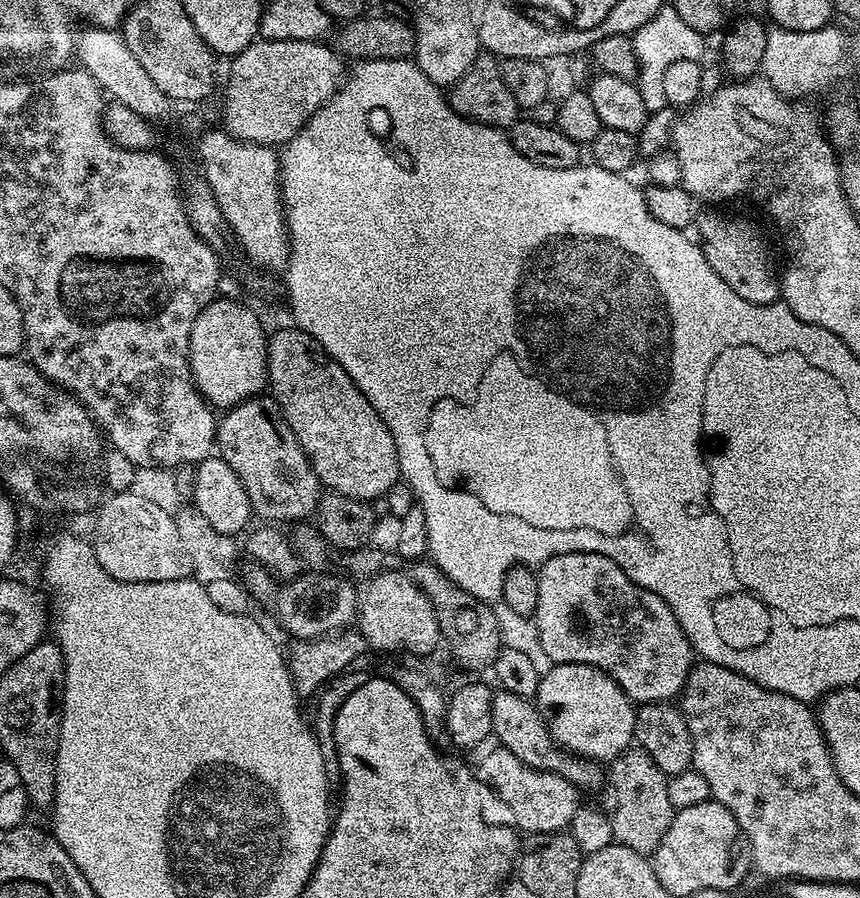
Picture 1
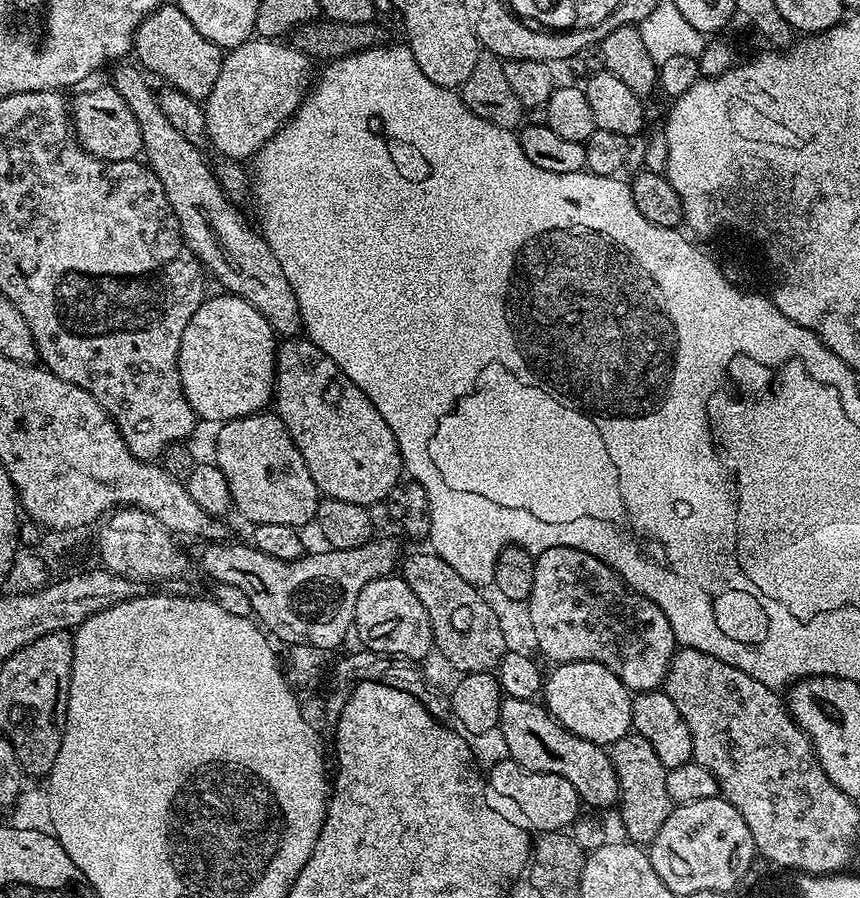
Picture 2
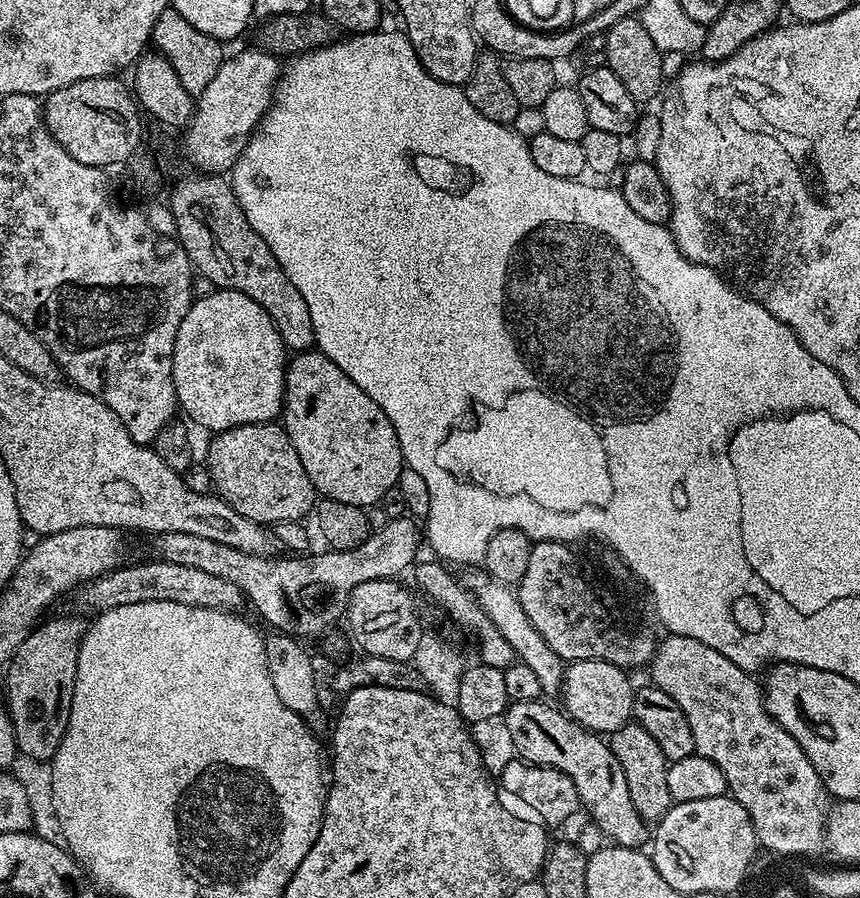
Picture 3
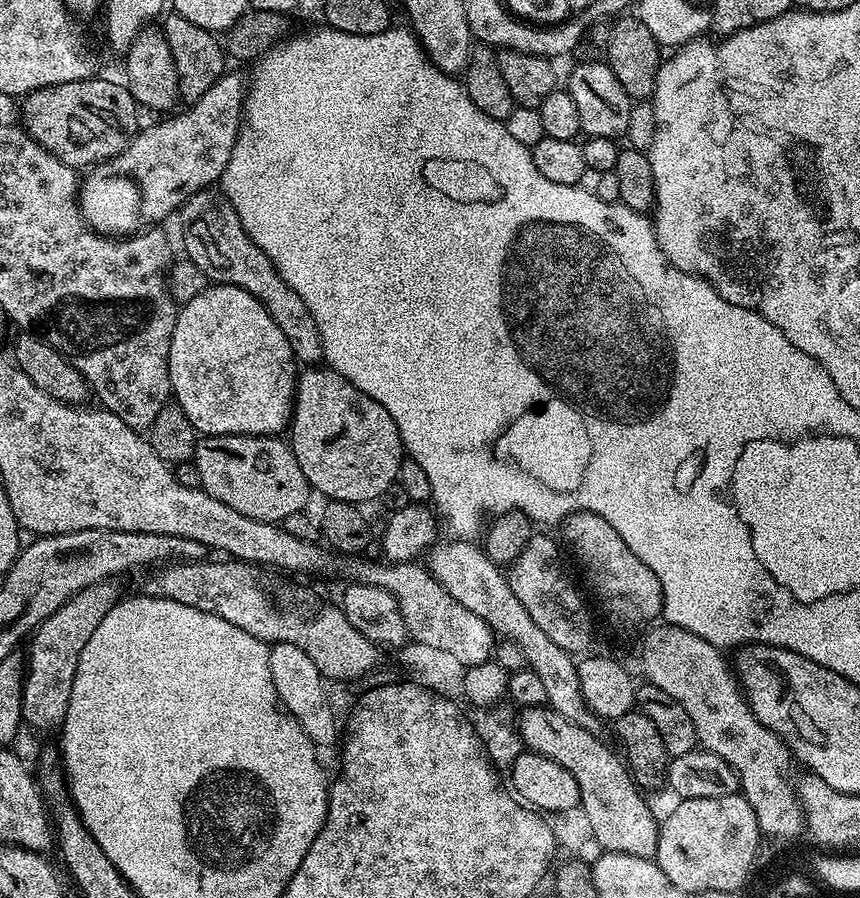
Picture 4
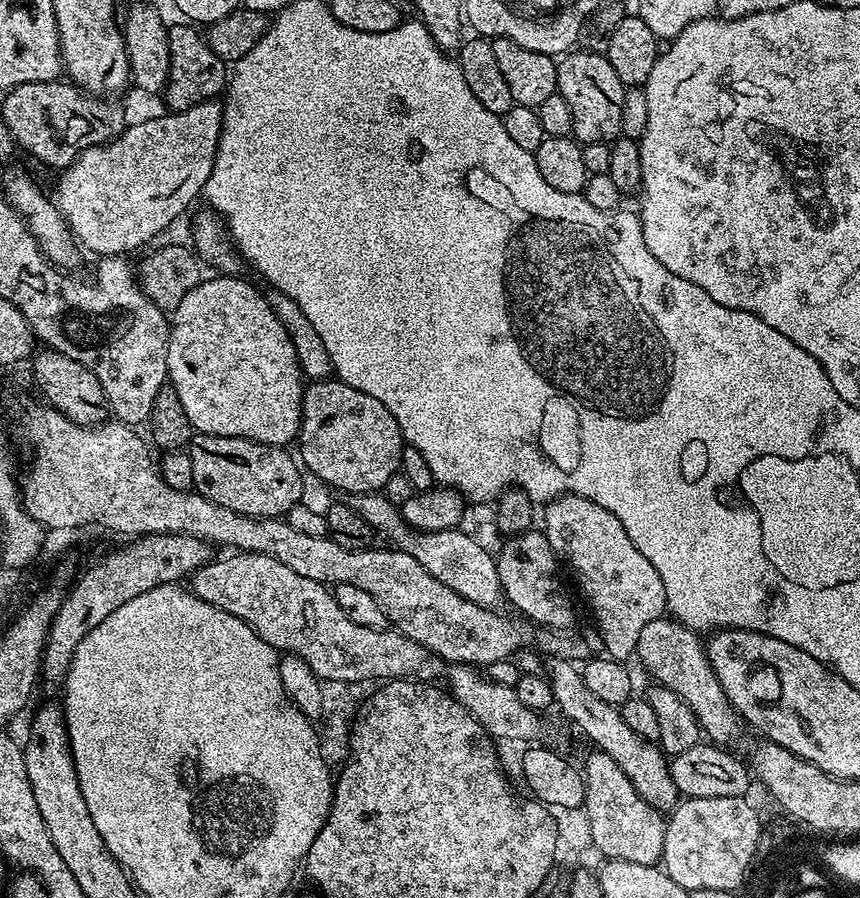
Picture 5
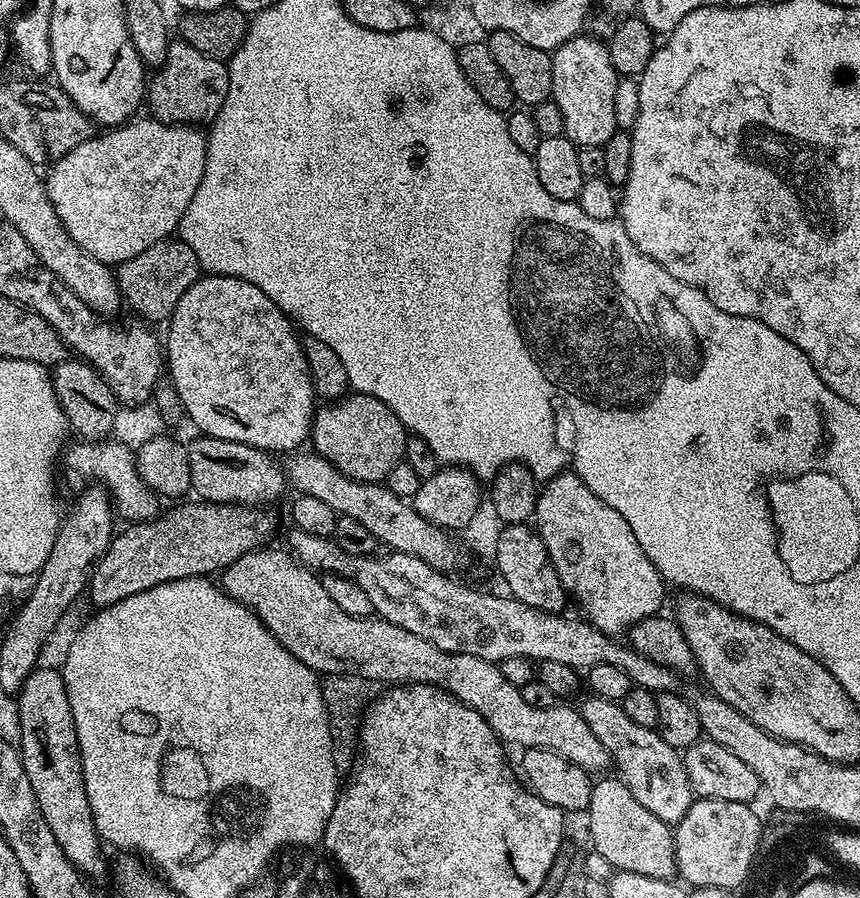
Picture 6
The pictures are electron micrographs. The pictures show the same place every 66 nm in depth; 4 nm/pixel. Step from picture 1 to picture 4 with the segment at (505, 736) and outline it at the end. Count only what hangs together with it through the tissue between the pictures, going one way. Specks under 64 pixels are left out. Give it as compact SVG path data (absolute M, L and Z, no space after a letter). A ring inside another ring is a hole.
M549 706L525 708L519 715L518 731L520 739L523 740L523 747L527 751L537 752L554 762L558 762L558 766L562 766L566 770L570 770L570 774L574 774L574 782L578 782L578 790L580 791L580 807L584 808L586 815L590 817L590 826L594 829L594 838L601 844L603 851L634 854L634 858L655 857L658 834L660 833L658 816L656 820L651 806L644 801L645 793L637 787L628 771L628 765L618 755L617 749L615 747L612 749L610 745L603 744L595 731L583 729L582 726L568 721L562 714L556 713Z

